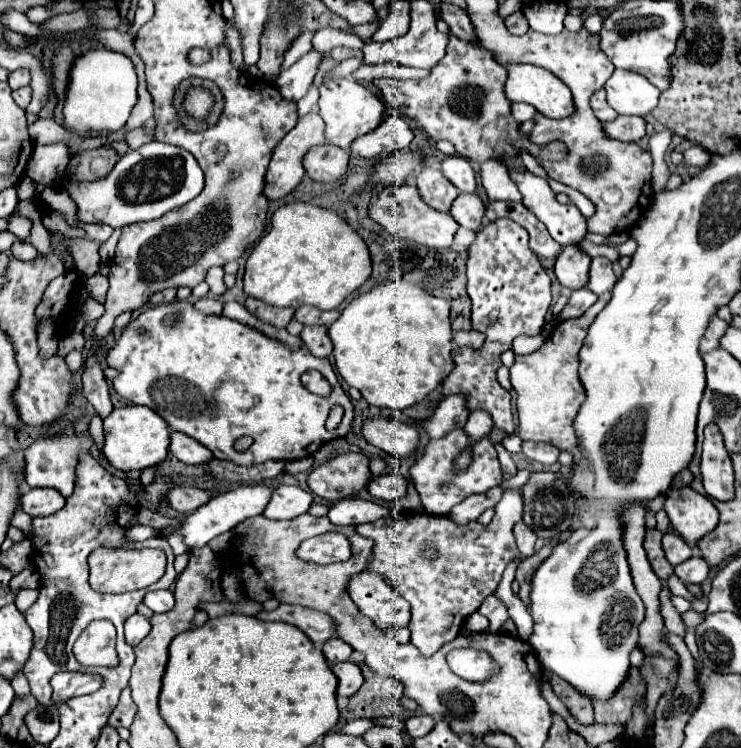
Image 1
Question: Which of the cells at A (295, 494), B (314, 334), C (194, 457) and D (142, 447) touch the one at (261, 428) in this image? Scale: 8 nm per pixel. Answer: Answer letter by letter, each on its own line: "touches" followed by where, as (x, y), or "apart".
A: apart
B: touches (311, 352)
C: touches (195, 439)
D: touches (152, 410)

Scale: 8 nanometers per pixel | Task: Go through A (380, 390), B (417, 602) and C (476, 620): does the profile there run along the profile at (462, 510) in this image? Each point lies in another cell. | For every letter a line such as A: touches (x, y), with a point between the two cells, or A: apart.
A: apart
B: touches (457, 524)
C: apart

